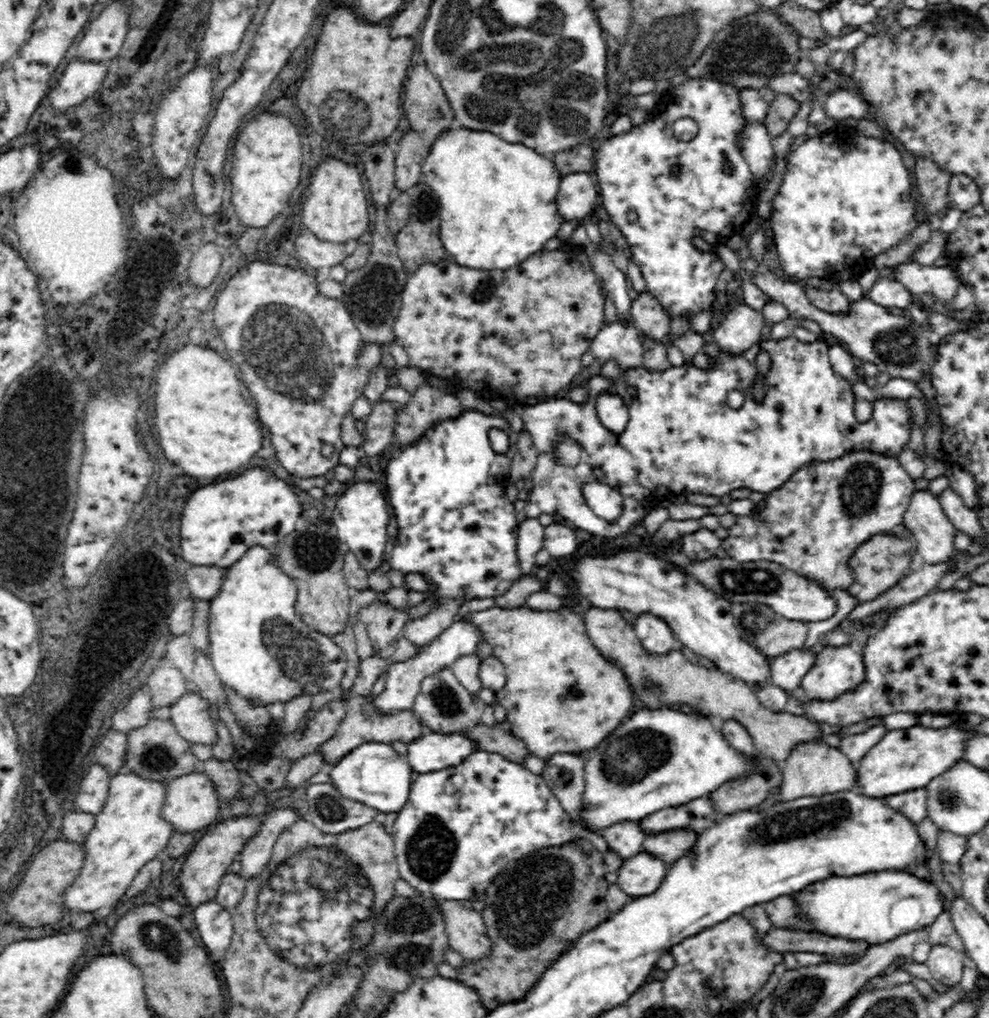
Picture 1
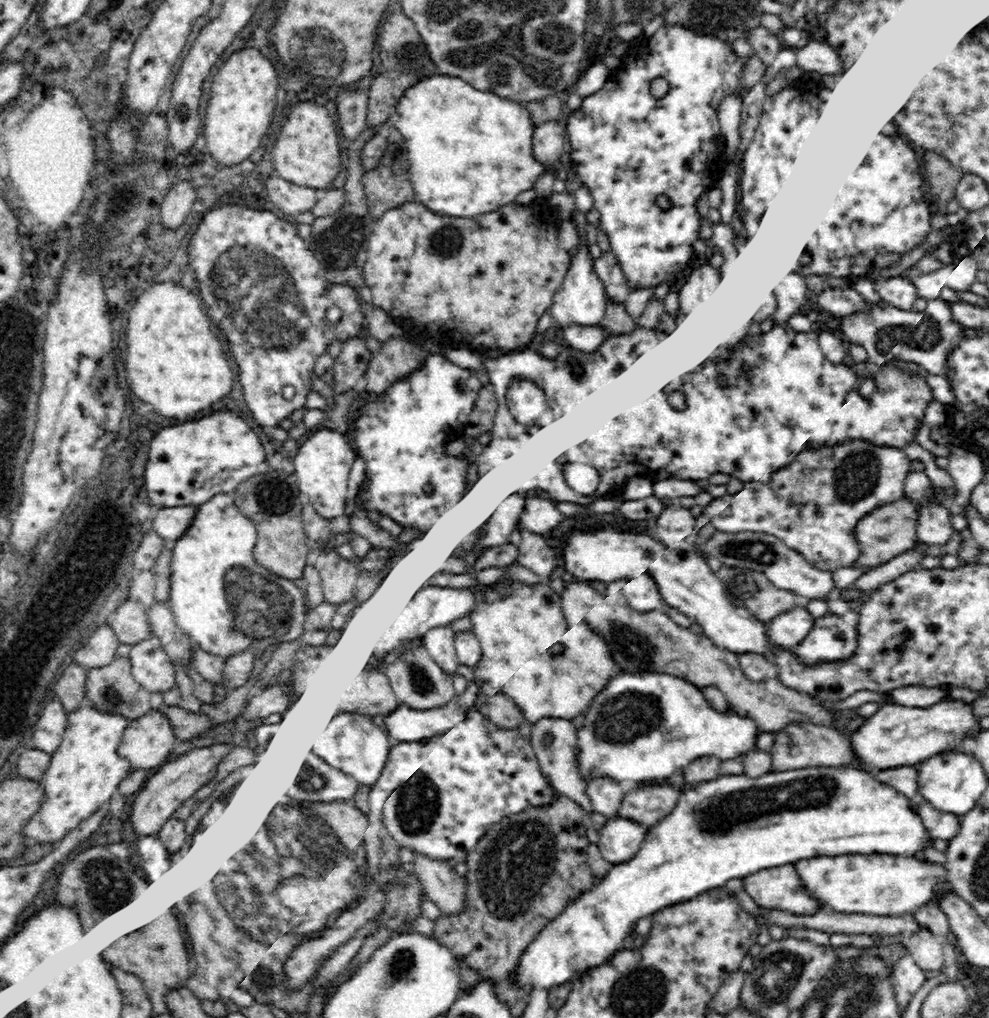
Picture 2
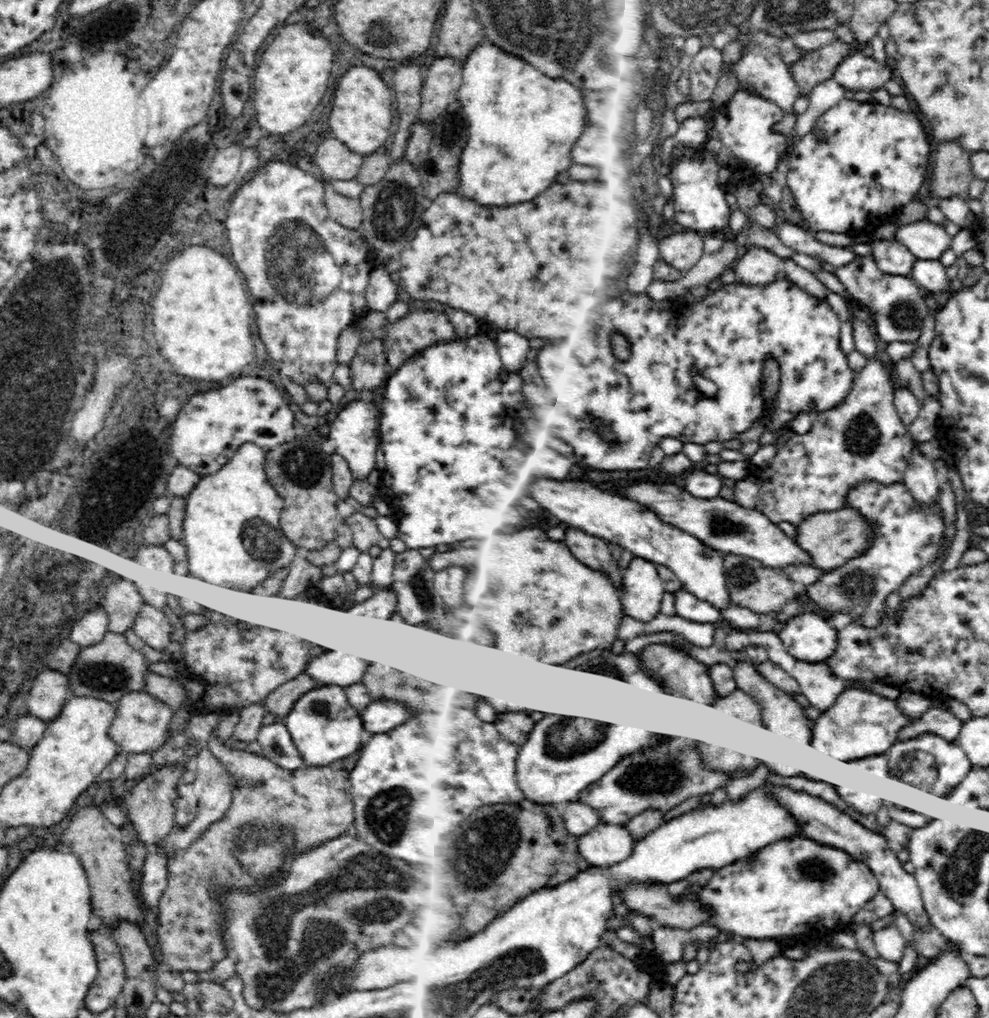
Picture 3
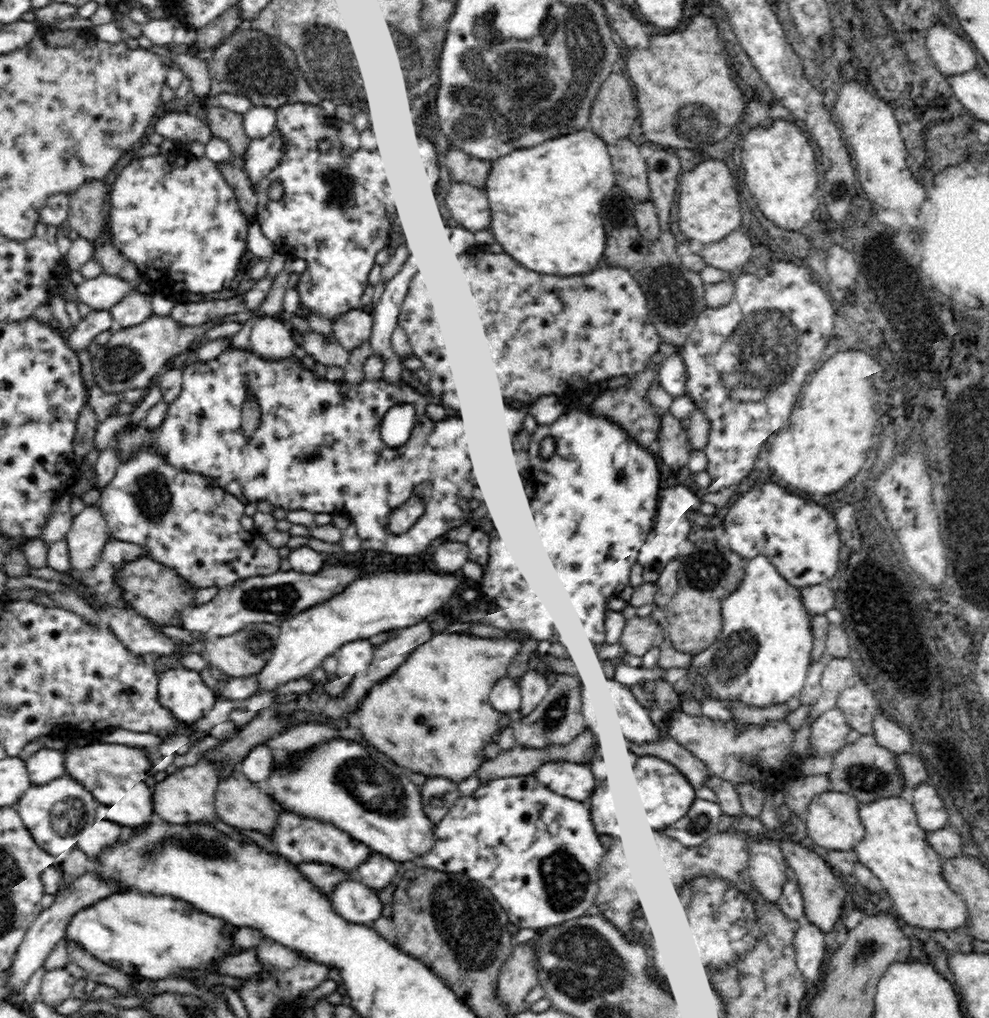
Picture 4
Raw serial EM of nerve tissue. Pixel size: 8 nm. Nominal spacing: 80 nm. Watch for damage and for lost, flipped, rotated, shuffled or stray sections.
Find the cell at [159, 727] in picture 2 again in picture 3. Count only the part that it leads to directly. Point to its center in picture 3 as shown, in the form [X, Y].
[143, 723]

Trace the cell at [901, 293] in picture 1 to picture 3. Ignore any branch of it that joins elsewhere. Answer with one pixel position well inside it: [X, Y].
[894, 258]

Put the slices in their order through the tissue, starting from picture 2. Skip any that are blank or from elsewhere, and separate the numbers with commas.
2, 1, 4, 3

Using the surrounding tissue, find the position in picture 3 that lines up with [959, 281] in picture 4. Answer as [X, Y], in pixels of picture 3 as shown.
[110, 168]

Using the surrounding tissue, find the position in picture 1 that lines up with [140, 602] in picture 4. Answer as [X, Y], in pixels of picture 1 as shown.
[875, 584]

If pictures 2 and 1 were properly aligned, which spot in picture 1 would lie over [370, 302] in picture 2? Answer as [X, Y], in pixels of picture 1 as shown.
[407, 359]

